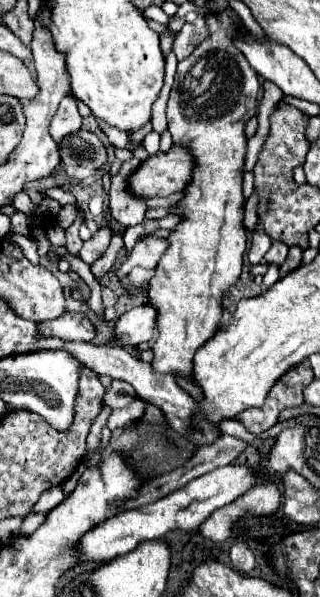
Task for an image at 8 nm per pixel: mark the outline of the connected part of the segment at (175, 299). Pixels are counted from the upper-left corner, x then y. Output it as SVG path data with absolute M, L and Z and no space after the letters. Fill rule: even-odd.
M207 19L209 37L179 63L175 85L171 89L171 97L167 101L167 121L171 137L177 143L189 147L195 157L193 179L185 189L185 197L169 207L169 213L177 213L183 221L169 235L169 249L161 257L155 277L149 281L149 303L157 309L157 329L159 339L153 345L153 369L159 373L179 373L191 379L193 373L193 355L195 351L217 331L221 319L221 301L229 287L233 287L241 275L243 253L247 247L247 231L243 227L243 161L245 161L245 123L255 115L257 107L257 91L259 81L257 73L249 67L245 55L229 43L229 23L221 23L221 19Z

